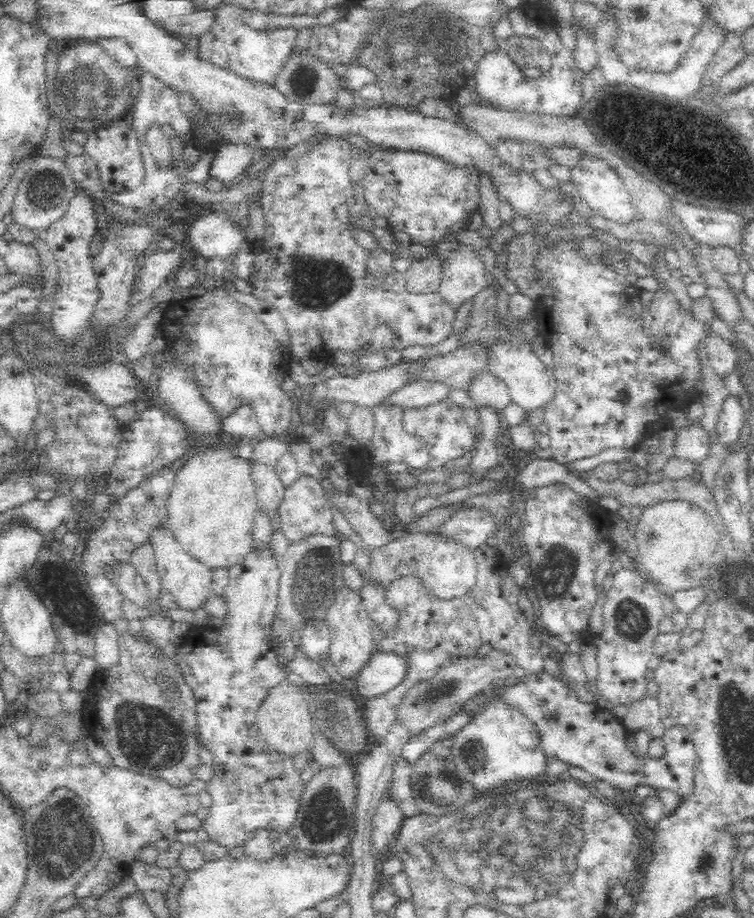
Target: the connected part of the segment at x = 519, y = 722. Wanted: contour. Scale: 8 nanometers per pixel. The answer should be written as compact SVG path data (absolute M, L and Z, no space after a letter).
M488 705L472 722L453 736L451 741L451 753L448 758L456 763L461 780L470 783L476 790L487 789L488 786L494 786L496 782L514 781L515 778L529 780L531 777L545 774L547 756L540 747L536 729L520 716L520 713L508 709L506 705Z

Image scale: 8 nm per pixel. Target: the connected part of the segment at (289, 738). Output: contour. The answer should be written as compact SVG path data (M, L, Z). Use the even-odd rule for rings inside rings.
M285 678L279 685L271 688L266 698L255 712L255 725L262 737L279 753L295 756L305 748L311 748L314 732L307 704L304 702L296 681Z

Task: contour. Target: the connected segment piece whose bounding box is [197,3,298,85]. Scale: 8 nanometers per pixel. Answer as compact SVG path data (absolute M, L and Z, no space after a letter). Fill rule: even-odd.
M221 3L212 13L212 22L208 30L197 36L197 57L231 70L240 76L274 85L277 74L294 50L296 38L298 38L298 30L292 27L273 31L254 30L244 21L244 16L236 7Z

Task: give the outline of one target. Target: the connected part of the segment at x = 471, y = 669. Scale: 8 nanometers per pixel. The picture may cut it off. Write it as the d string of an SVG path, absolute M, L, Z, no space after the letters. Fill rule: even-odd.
M492 649L484 657L454 657L453 659L442 664L432 678L420 678L418 682L414 682L400 698L400 702L394 708L394 724L400 725L402 729L406 729L408 736L420 736L429 728L442 721L446 721L454 712L460 710L469 698L475 694L493 687L494 680L501 683L506 677L514 674L516 663L512 657L497 652Z

